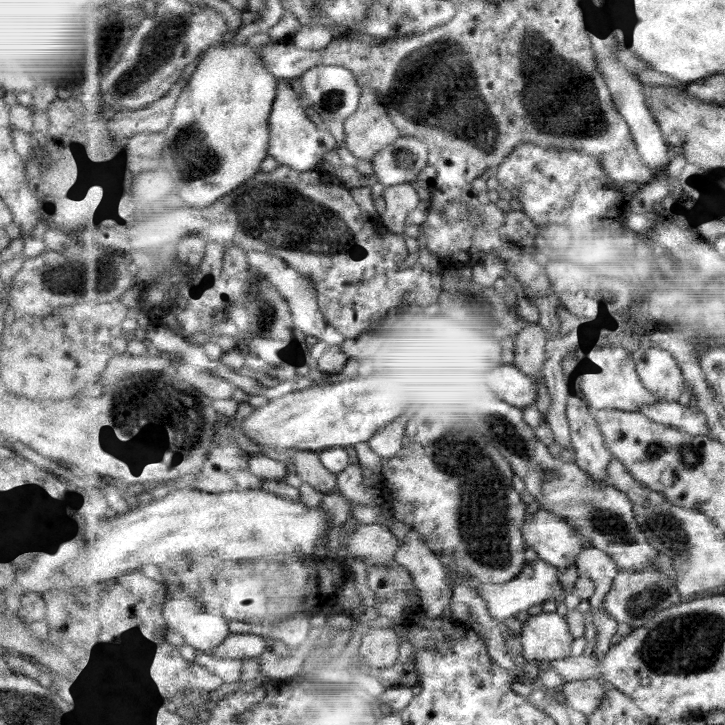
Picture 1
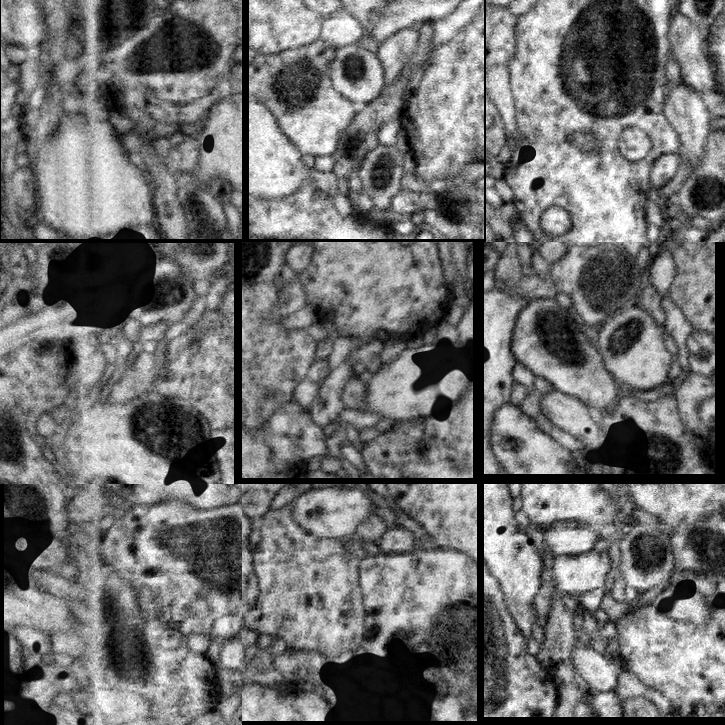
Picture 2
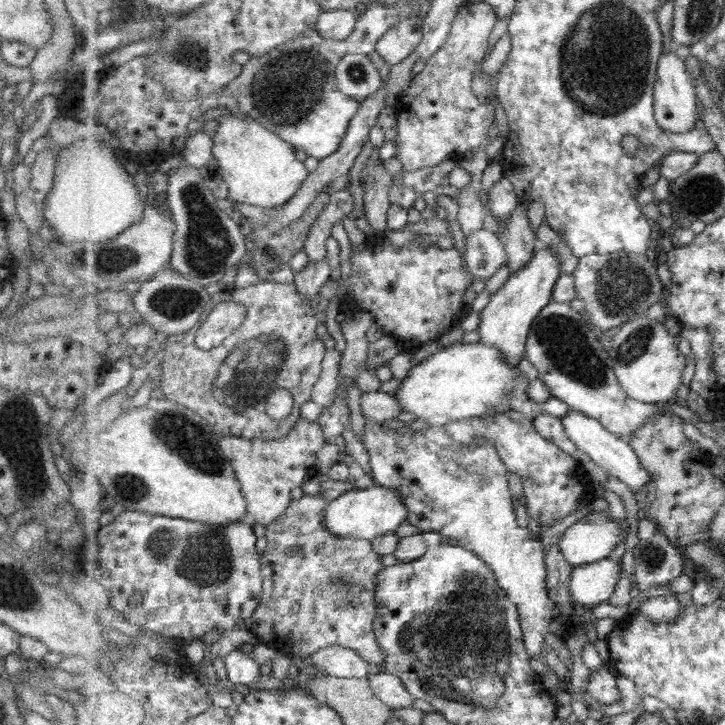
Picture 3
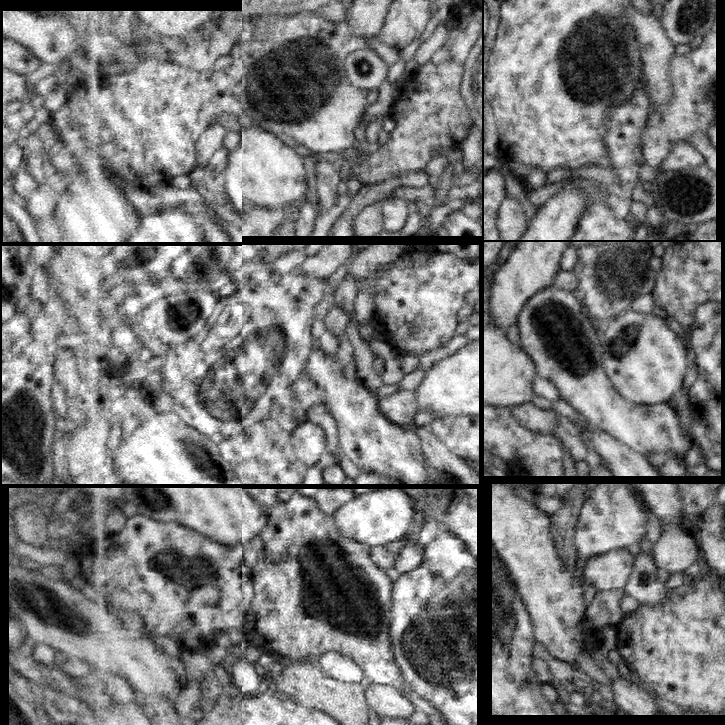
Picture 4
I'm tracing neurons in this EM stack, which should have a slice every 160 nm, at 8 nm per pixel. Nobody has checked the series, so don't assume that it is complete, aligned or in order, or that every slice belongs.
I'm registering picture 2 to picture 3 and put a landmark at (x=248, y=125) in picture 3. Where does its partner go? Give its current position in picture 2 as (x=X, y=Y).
(x=254, y=122)

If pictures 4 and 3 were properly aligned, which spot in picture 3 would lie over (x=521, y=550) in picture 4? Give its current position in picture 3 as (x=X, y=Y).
(x=513, y=560)

